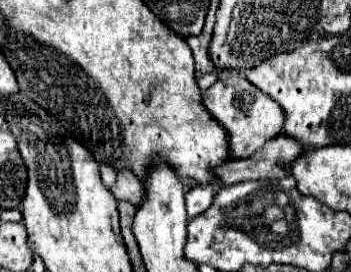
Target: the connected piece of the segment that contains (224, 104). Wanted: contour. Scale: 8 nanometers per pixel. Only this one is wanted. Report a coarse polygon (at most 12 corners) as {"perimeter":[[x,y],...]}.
{"perimeter":[[242,74],[202,94],[228,134],[230,160],[282,132],[282,108]]}

